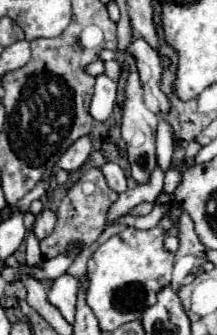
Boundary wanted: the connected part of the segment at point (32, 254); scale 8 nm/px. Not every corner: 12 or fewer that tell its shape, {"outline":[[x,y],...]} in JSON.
{"outline":[[35,237],[27,239],[27,263],[39,265],[41,251]]}

